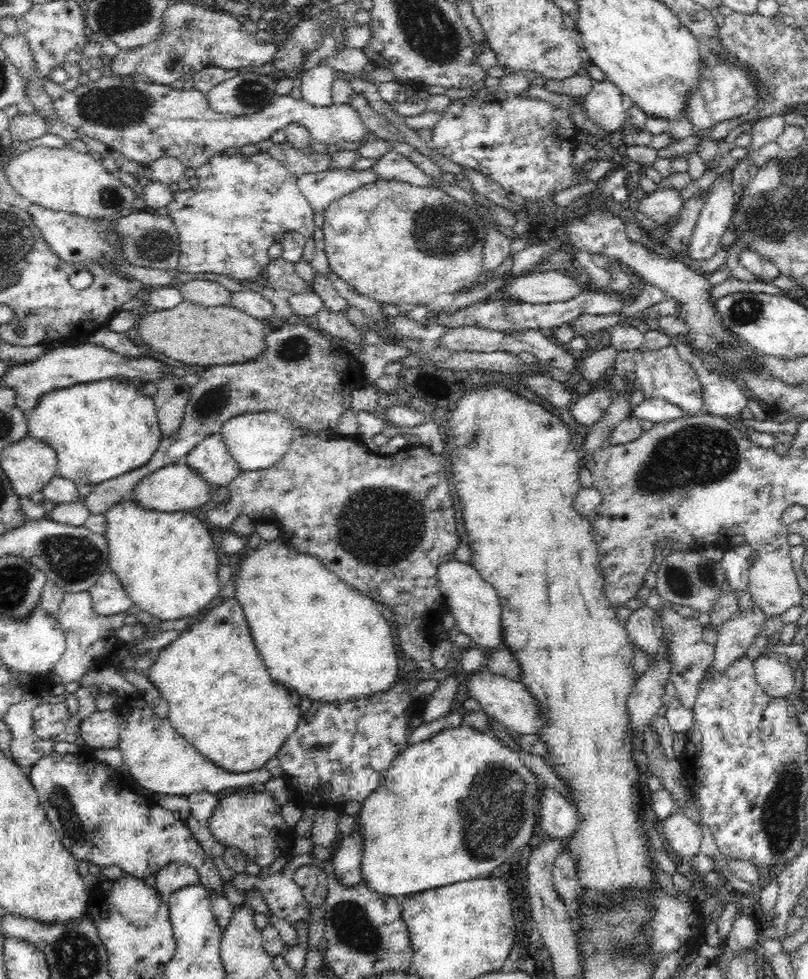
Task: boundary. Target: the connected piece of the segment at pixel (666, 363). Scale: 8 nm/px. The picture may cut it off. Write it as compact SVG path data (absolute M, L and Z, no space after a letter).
M675 343L658 351L642 352L618 351L613 368L615 374L626 381L632 381L634 390L642 391L644 398L662 398L678 406L684 414L693 415L704 411L702 383L692 366L681 356L681 350Z

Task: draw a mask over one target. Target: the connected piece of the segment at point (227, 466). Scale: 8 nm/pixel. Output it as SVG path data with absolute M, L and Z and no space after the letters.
M221 434L211 435L187 454L187 463L210 484L227 486L241 471Z

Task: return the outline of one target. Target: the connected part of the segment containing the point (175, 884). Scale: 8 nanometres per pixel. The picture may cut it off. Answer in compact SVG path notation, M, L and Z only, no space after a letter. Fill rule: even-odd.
M172 862L156 872L156 889L164 898L190 884L202 884L202 879L188 863Z

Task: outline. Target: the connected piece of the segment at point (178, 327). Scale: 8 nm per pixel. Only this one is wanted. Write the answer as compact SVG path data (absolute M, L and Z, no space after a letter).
M184 300L180 306L172 310L158 310L152 314L141 313L138 319L138 336L168 358L186 362L186 364L236 364L244 360L252 360L265 350L264 339L272 328L266 321L244 314L233 307L208 307L192 304Z

